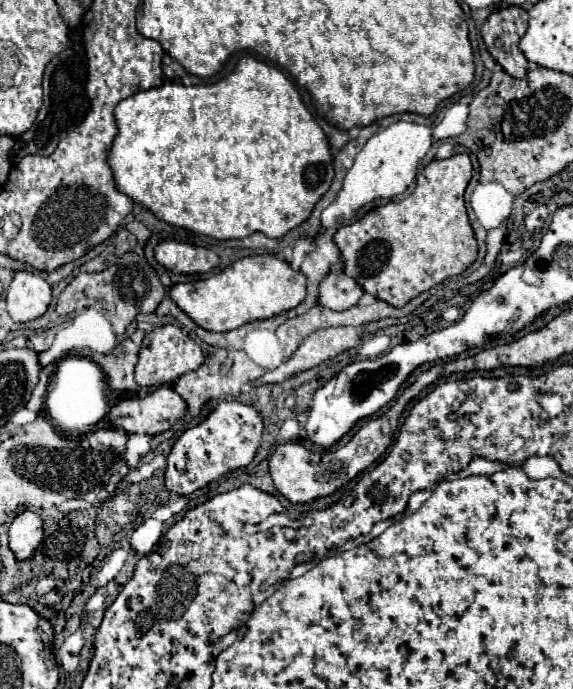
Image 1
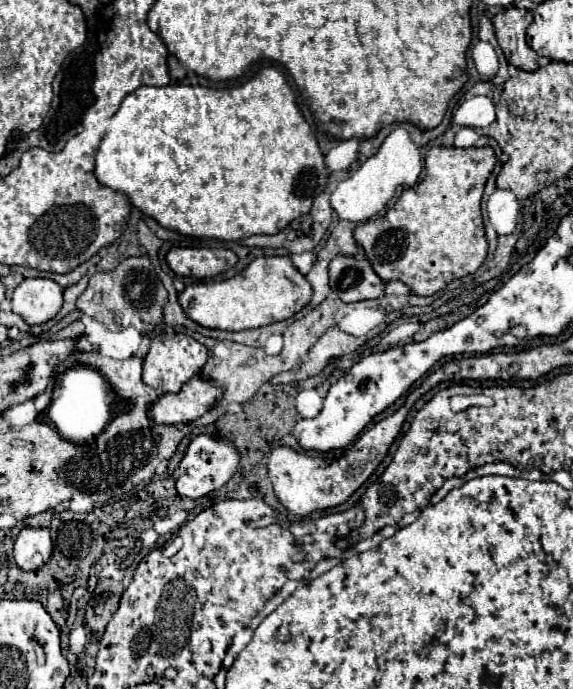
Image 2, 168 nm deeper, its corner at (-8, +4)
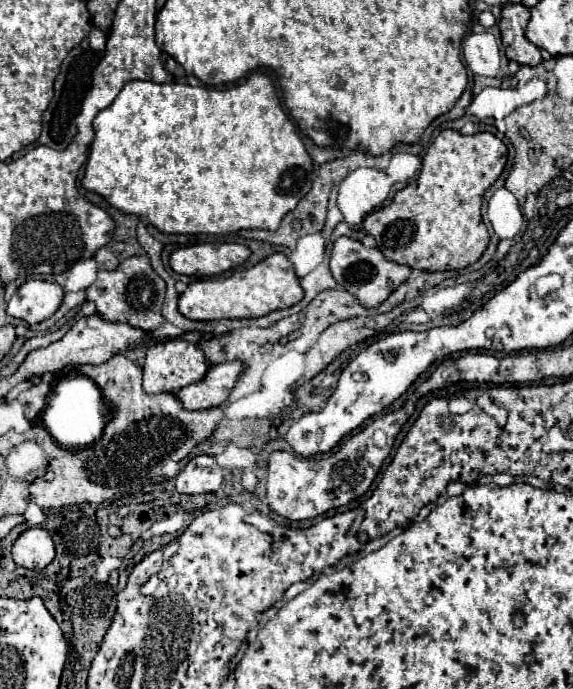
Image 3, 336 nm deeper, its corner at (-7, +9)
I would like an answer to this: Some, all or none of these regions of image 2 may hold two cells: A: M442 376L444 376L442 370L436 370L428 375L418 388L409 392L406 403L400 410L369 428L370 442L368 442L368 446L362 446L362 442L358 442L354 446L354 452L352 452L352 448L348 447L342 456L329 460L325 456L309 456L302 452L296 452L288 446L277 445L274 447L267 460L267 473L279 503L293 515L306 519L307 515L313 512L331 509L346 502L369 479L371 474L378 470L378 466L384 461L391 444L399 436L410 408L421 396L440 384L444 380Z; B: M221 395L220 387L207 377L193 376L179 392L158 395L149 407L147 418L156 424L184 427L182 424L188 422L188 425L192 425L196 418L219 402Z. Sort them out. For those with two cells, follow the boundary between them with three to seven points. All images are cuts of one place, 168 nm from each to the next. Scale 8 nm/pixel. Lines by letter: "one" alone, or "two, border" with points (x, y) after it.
A: one
B: one

